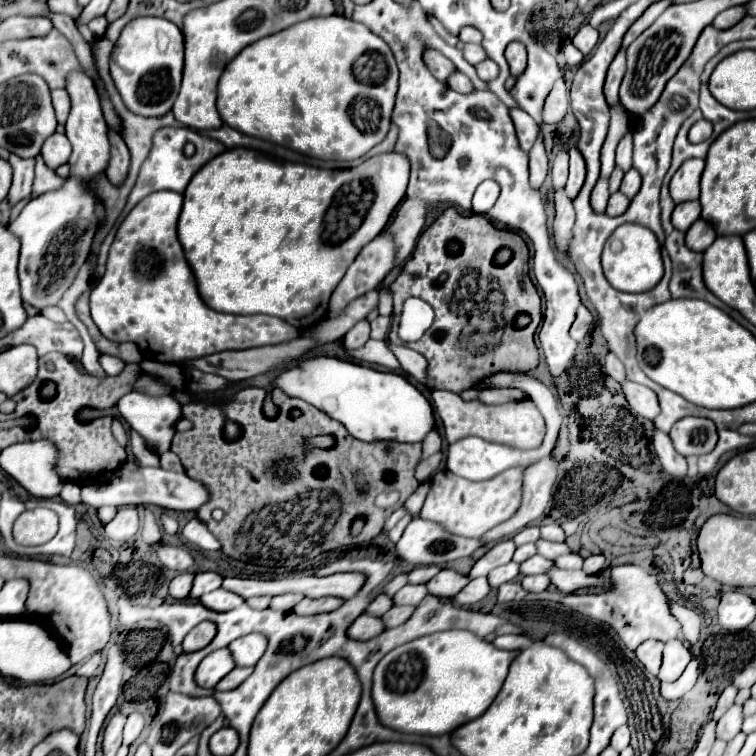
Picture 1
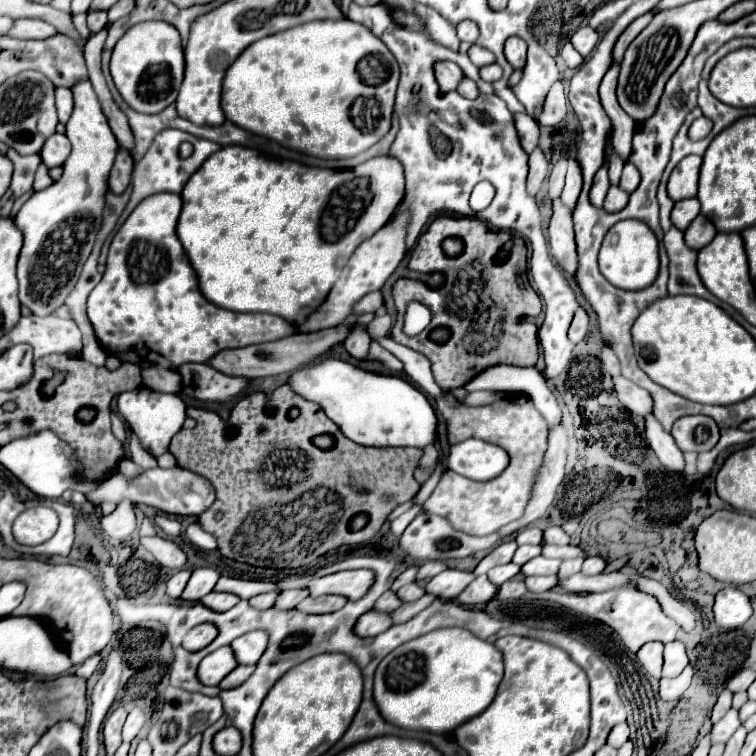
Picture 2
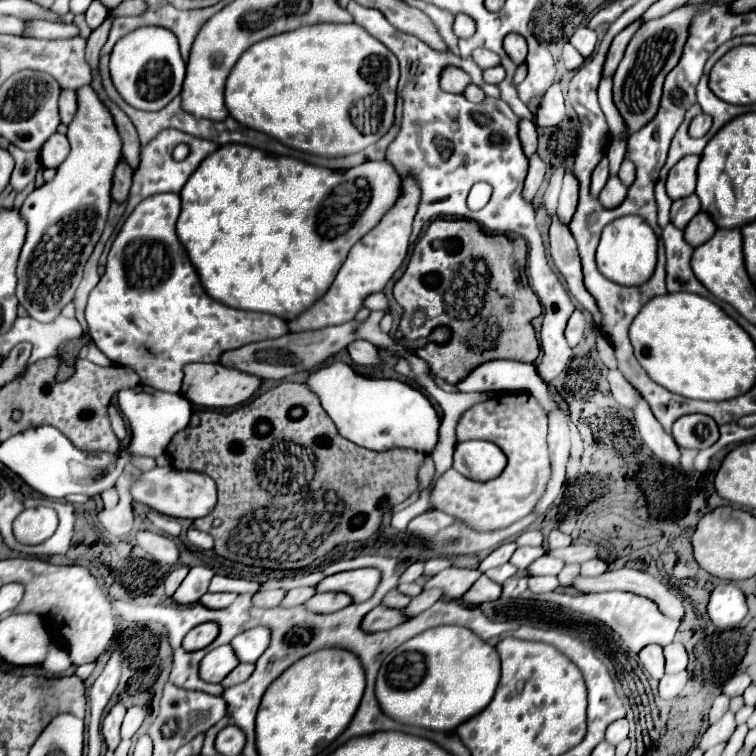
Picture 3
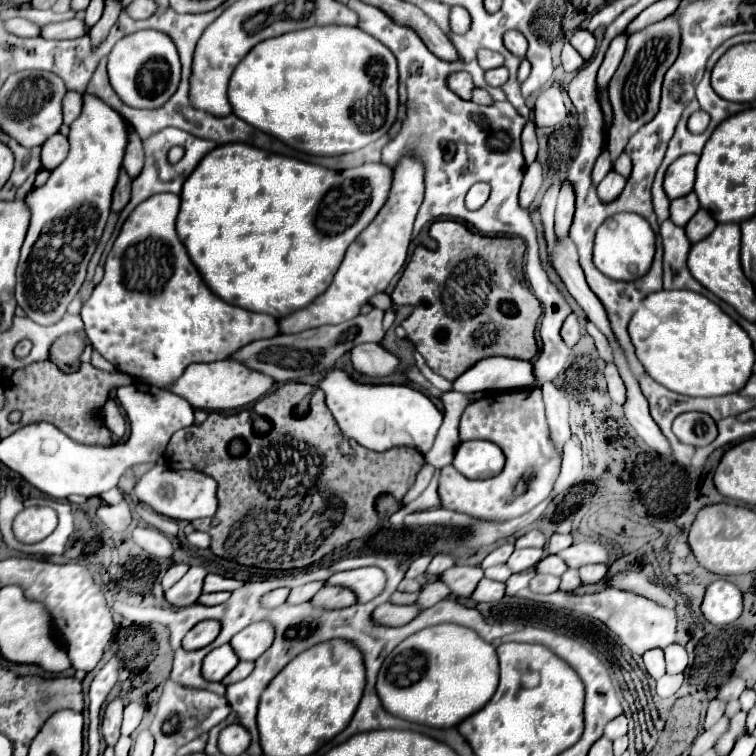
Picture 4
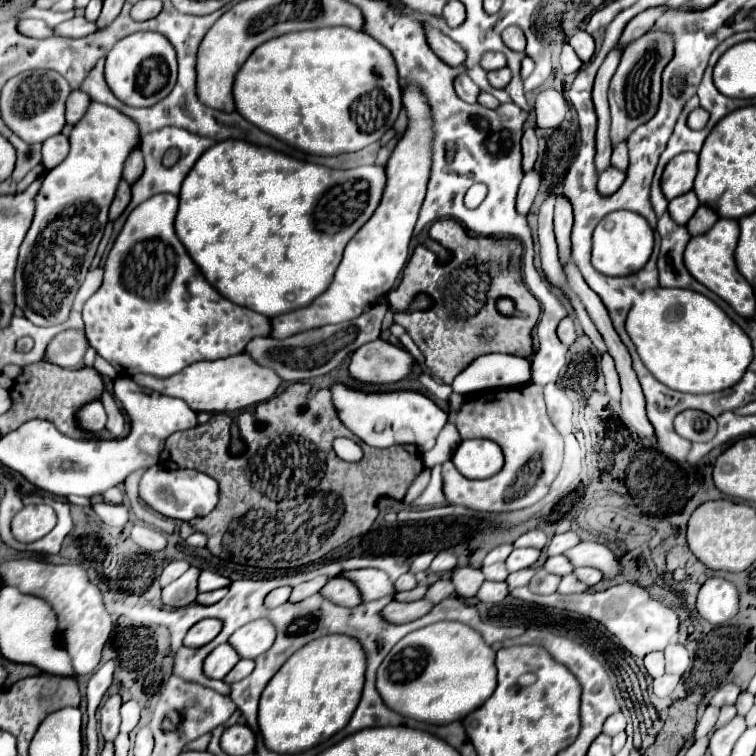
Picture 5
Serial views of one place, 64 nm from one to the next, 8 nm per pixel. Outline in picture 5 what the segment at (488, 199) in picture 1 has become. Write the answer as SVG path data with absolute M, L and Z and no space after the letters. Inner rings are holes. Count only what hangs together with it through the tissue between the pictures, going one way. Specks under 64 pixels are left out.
M474 184L470 186L470 190L466 192L466 198L464 198L464 204L468 208L478 208L482 204L482 200L486 198L488 194L488 186L486 184Z

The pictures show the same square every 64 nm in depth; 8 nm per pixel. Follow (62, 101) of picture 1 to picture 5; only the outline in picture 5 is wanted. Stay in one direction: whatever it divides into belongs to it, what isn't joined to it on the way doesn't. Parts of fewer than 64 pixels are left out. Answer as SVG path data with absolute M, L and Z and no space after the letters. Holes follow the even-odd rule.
M82 90L70 92L70 96L66 100L66 122L70 126L76 124L84 116L88 104L90 104L90 96L86 92L82 92Z

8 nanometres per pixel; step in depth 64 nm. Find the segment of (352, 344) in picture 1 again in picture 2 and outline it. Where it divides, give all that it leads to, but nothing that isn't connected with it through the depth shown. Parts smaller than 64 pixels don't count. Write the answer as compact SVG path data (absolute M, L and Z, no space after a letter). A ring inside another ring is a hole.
M356 324L356 326L352 328L352 332L348 334L348 340L344 342L344 348L348 350L350 356L362 360L362 358L366 356L366 352L368 352L370 340L372 340L372 338L368 336L366 326L364 326L364 324Z

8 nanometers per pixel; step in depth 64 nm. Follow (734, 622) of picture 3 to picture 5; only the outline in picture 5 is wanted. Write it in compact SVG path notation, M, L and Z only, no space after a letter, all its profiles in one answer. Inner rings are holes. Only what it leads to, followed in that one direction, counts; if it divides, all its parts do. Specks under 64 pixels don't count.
M710 578L700 588L696 608L704 620L722 626L738 614L738 590L724 578Z

